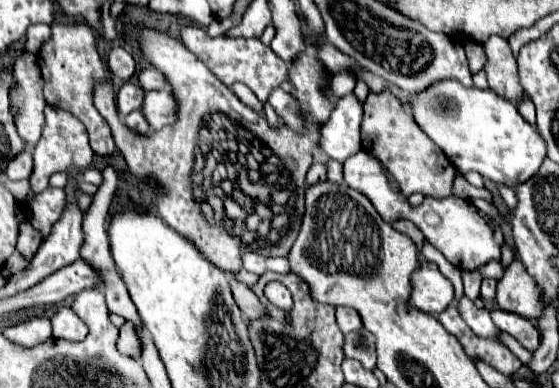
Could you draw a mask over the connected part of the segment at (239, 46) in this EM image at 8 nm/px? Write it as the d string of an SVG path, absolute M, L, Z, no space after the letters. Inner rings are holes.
M184 28L182 30L182 42L188 46L190 52L196 54L196 58L200 62L206 64L206 68L218 80L222 80L226 86L230 86L234 82L246 84L256 94L256 98L260 102L266 102L270 90L278 88L280 82L284 82L288 76L286 62L282 62L270 50L270 46L264 46L258 38L250 38L250 40L246 40L246 38L224 38L224 36L212 38L200 28Z

